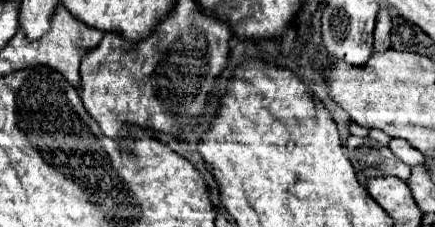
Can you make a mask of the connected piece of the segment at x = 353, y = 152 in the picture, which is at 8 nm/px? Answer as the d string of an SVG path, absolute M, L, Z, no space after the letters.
M349 137L347 141L347 157L357 173L363 173L367 179L395 175L403 181L409 181L411 167L399 161L389 147L375 143L369 137Z

